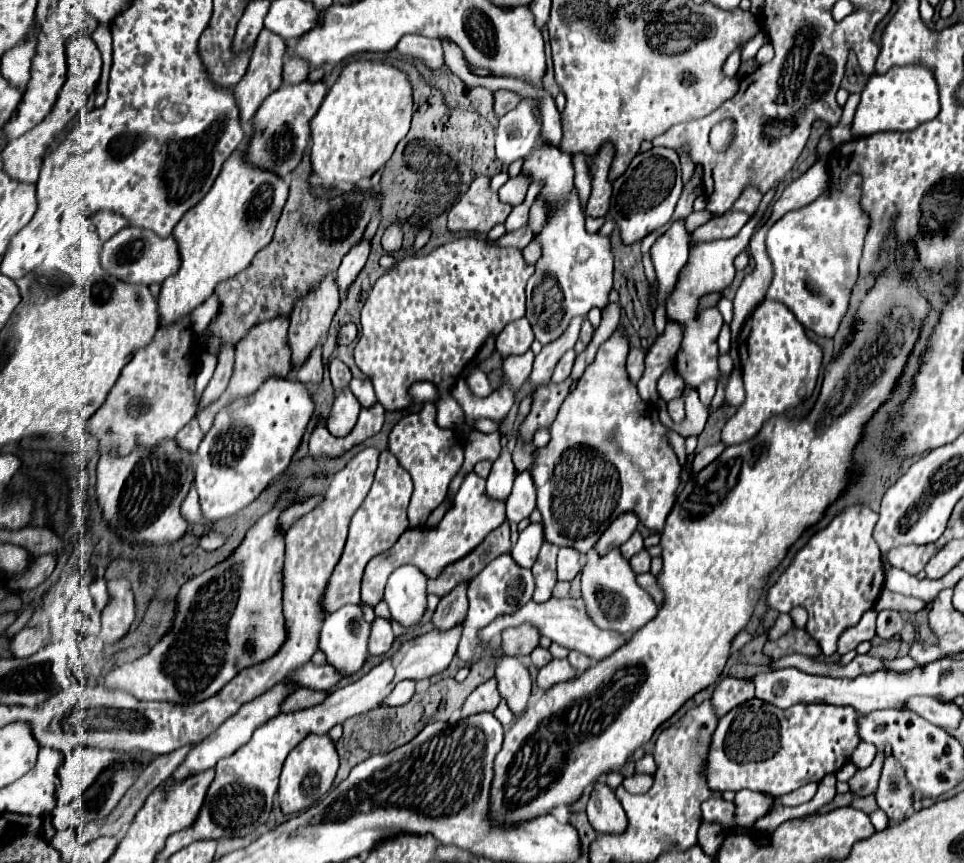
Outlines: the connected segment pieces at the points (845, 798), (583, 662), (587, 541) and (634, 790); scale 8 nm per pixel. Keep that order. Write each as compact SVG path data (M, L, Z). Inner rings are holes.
M847 792L847 794L837 794L827 806L823 806L823 808L819 808L817 810L817 814L827 814L827 812L831 812L831 810L835 810L835 808L841 808L841 806L849 806L849 802L851 802L851 798L853 798L853 794L851 792Z
M575 650L569 652L569 662L571 662L571 666L573 666L579 674L585 672L587 668L591 668L591 664L593 664L593 660L591 660L589 656L585 656L585 654L581 654L581 652L575 652Z
M617 330L599 348L595 362L585 370L575 390L569 392L559 408L559 414L551 426L551 442L545 448L537 448L531 476L537 488L537 510L543 516L545 542L555 546L575 548L579 554L587 554L607 526L621 514L633 512L639 522L661 534L665 518L669 516L677 488L681 480L681 464L667 440L667 428L659 422L657 406L643 402L637 394L637 386L629 380L625 370L625 358L629 354L629 342L621 330Z
M633 774L623 780L623 788L629 794L645 794L653 786L653 776L651 774Z

